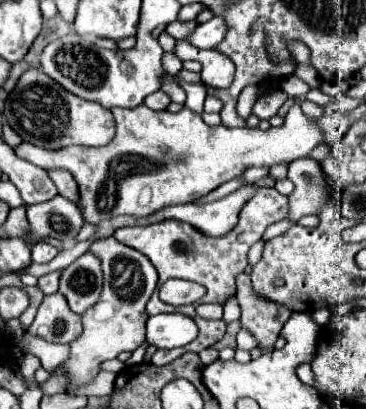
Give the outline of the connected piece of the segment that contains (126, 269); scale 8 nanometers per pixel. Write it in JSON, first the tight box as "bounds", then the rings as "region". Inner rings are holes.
{"bounds":[65,237,157,389],"region":[[[107,237],[95,241],[91,245],[91,253],[101,259],[105,293],[101,293],[99,301],[81,315],[83,333],[71,343],[71,357],[65,361],[71,377],[71,389],[95,379],[103,361],[115,359],[121,351],[135,351],[145,341],[145,323],[149,319],[145,305],[157,287],[157,275],[151,261],[135,249],[121,245],[117,239]]]}

